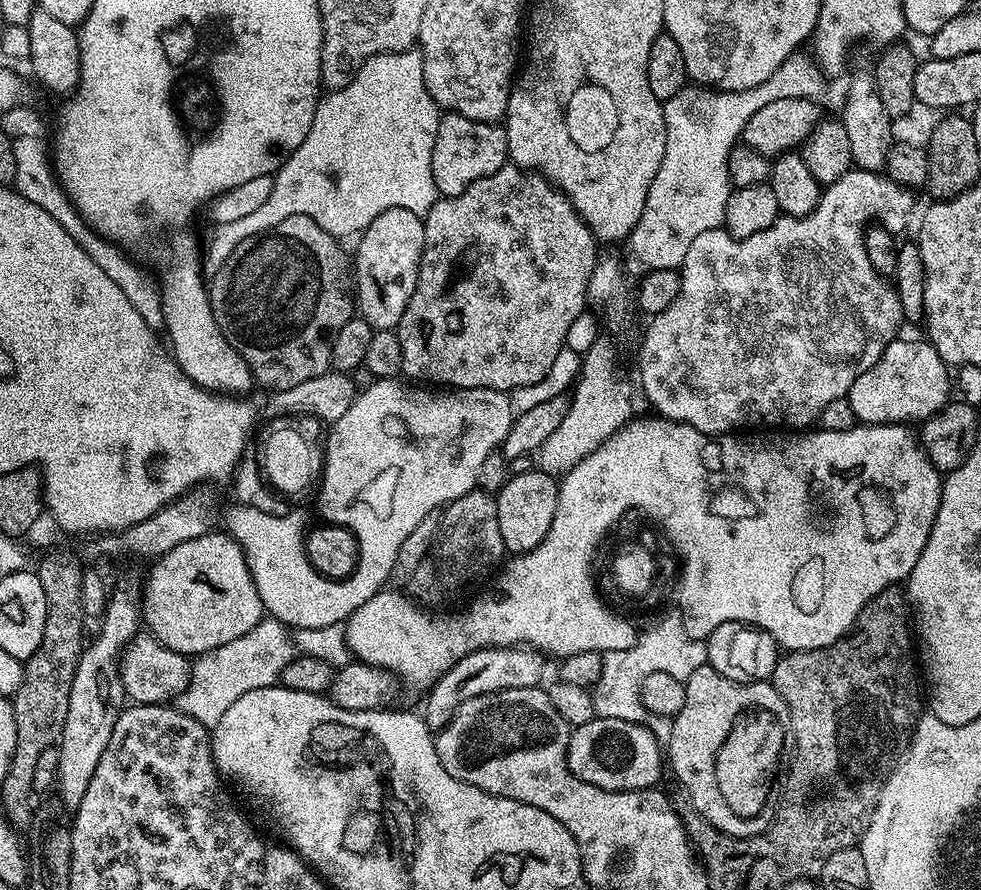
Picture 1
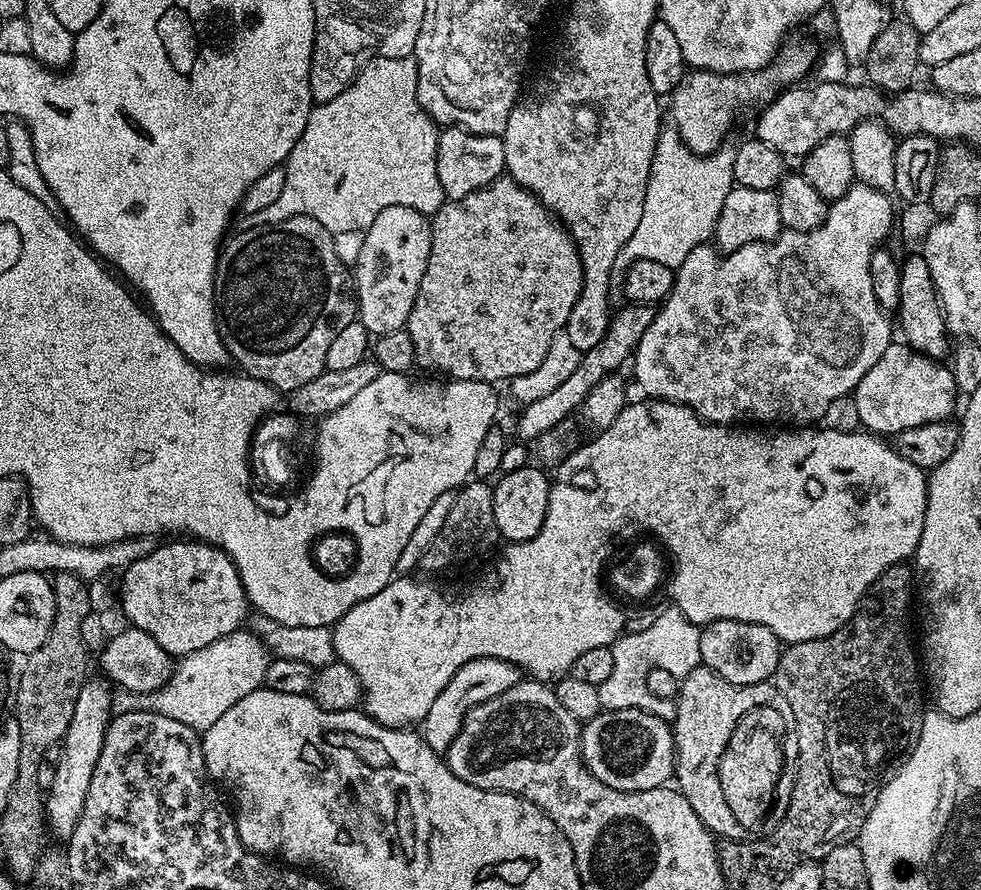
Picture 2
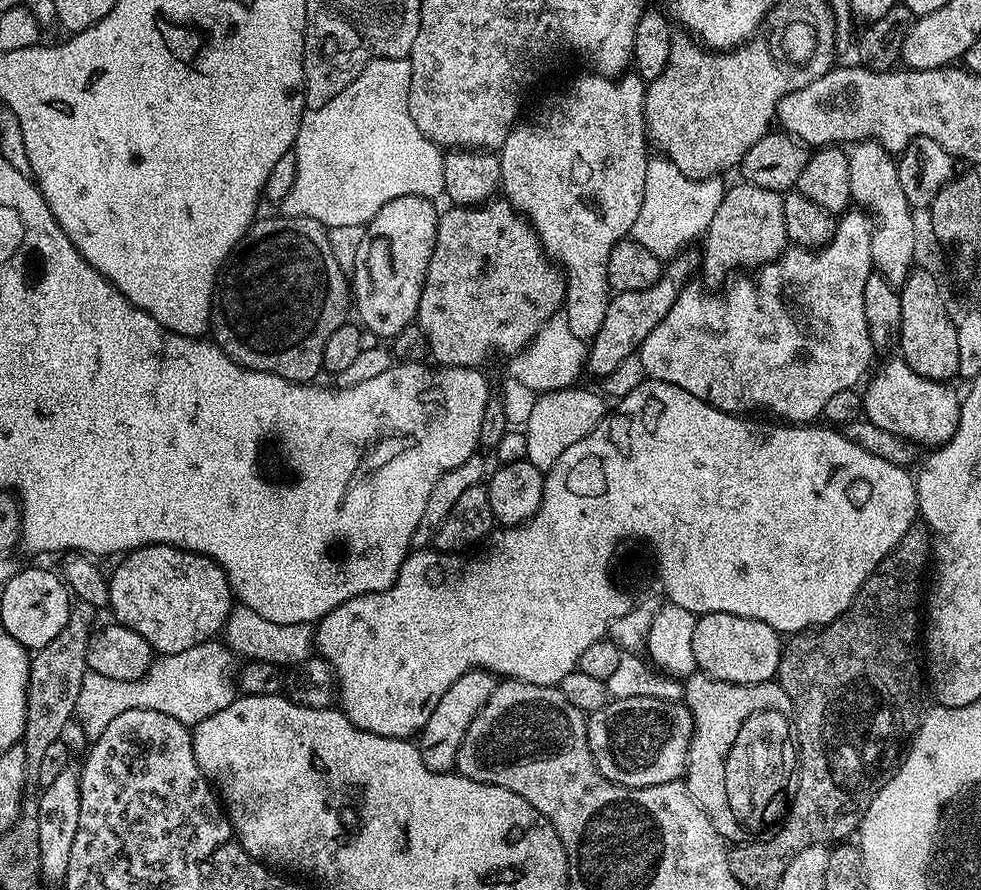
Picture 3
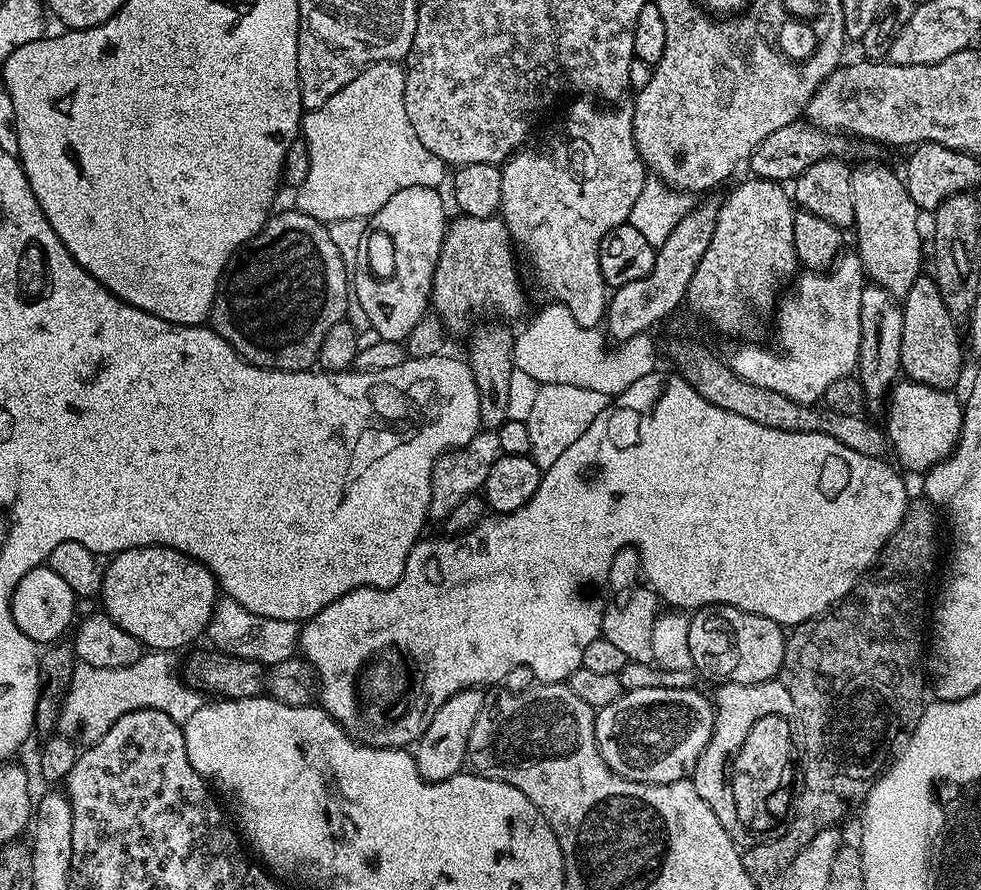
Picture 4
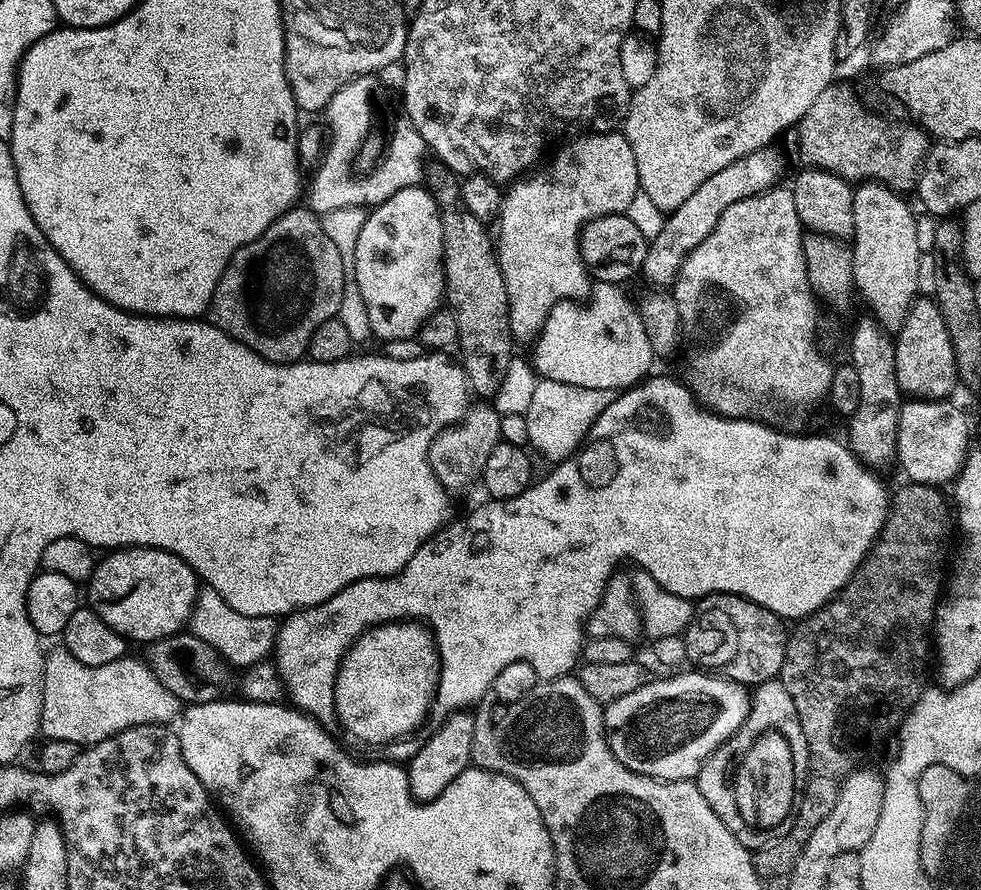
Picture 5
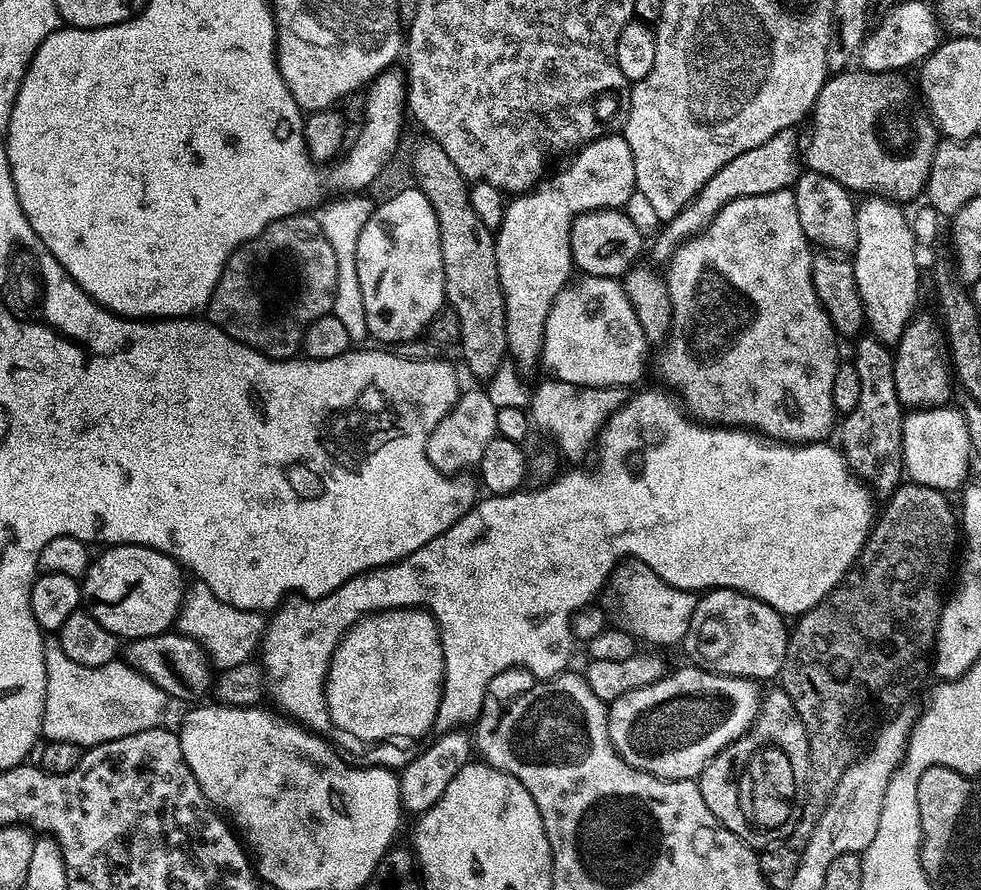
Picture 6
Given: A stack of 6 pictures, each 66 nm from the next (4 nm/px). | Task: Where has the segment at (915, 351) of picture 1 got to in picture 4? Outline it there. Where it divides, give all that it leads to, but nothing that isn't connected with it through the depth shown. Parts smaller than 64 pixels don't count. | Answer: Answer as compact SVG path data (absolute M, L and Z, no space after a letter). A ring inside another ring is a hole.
M907 378L892 386L890 399L886 404L886 431L890 448L894 456L896 452L897 458L917 474L934 467L956 449L964 421L962 400L956 394L952 390L931 388Z

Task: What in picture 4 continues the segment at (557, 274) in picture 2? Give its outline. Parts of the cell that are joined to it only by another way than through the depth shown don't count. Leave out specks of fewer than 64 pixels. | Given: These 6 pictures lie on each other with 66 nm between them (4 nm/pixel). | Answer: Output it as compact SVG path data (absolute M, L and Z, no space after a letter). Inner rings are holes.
M460 214L457 217L453 224L451 221L447 225L438 266L434 270L431 311L439 316L449 333L467 333L473 327L472 319L483 312L494 312L498 315L495 317L504 322L518 319L528 300L516 269L517 253L512 235L503 219L499 215L470 218Z

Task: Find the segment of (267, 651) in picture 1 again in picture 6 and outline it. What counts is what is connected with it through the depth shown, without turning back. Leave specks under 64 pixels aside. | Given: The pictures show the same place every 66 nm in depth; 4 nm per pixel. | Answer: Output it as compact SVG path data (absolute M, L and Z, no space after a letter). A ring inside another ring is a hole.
M52 638L44 645L44 661L46 662L46 698L42 710L42 726L40 735L45 741L74 742L81 750L98 746L102 742L117 740L147 728L159 728L165 723L164 711L170 705L170 697L150 682L139 670L132 668L123 659L117 658L106 666L82 666L66 658L59 639Z

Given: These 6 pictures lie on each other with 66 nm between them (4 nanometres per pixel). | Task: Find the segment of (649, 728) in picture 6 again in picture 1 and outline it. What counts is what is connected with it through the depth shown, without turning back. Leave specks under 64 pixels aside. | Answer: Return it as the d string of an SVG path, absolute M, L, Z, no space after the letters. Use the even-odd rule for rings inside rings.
M596 716L590 722L572 728L572 737L568 739L568 769L582 782L590 782L590 786L598 786L602 790L639 792L659 785L660 760L662 764L661 741L643 723Z

